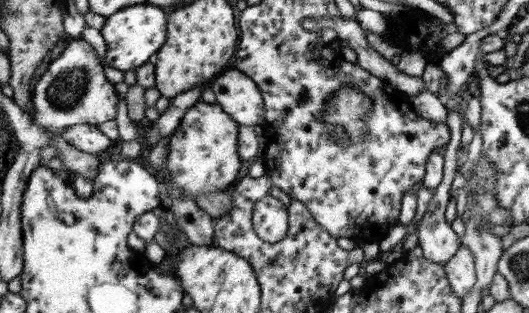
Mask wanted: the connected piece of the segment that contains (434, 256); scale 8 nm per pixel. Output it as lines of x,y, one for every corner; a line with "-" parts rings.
460,106
449,110
447,109
447,125
450,129
450,142
447,144
447,149
443,156
443,177
441,183
435,189
434,196
429,202
428,209
423,215
422,219
415,226
415,230
418,233
418,245
421,248
421,251
424,253
424,256
428,258
429,261
435,261
439,265
444,266
452,259
453,256
460,249
460,240
457,237
457,233
451,228
450,223
450,214
453,209
453,201
451,199
451,194
449,194
451,183
454,180
455,174
457,172
457,159
458,151
461,145
462,138
462,119
460,111
463,107

